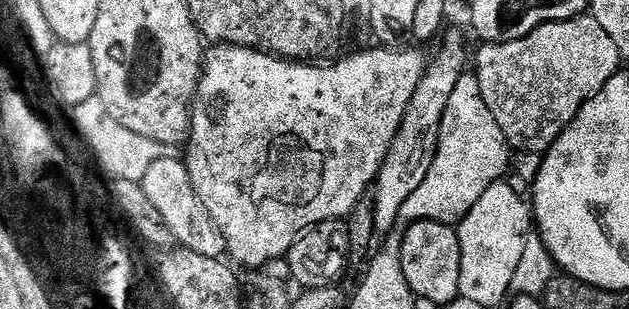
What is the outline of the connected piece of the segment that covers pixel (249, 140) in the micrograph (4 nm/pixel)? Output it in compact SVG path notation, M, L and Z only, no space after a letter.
M216 43L204 51L197 93L190 103L190 128L187 139L189 151L186 154L184 151L183 161L189 173L189 180L202 204L207 204L207 208L237 208L237 255L232 258L234 263L251 268L251 260L267 260L269 252L274 254L271 256L271 264L276 263L288 255L291 244L303 231L320 222L344 219L357 207L357 203L366 197L391 148L391 140L395 140L395 132L399 132L403 112L407 112L407 104L411 104L411 96L415 94L415 88L419 86L419 80L423 78L427 65L427 54L421 50L377 49L381 50L361 50L358 54L349 54L338 62L330 61L328 64L294 62L287 58L279 58L276 54L265 54L261 50L225 43Z

